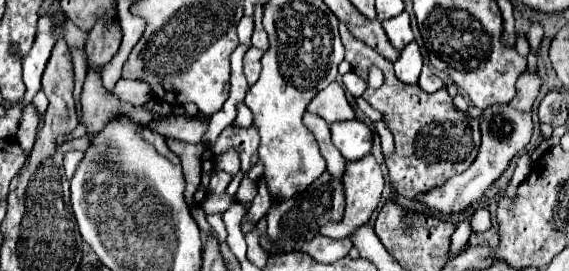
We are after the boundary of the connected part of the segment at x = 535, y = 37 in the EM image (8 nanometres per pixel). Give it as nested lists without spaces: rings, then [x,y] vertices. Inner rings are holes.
[[[537,21],[532,22],[530,29],[528,29],[528,33],[526,33],[526,37],[528,37],[528,43],[530,43],[530,47],[532,47],[532,51],[534,51],[534,53],[538,51],[538,47],[541,45],[543,34],[541,24]]]

